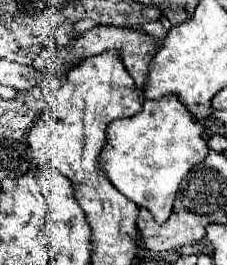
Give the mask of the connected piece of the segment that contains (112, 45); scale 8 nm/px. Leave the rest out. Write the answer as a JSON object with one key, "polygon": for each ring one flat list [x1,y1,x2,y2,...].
{"polygon":[[99,25,87,33,83,33,73,45,69,47,59,47,59,49,53,49,53,51,47,51,43,57,39,57,35,61,35,67,39,71,43,69,49,69,49,67,61,67,63,63,69,63,69,65,75,65,79,61,83,61,85,57,91,57,91,55,97,55,97,53,103,53,107,49,117,49,129,75,135,79,135,87,141,89,141,85,145,83,145,75,147,75,147,67,149,63,153,61,155,53,159,51,159,43,157,39,153,39,151,35,147,35,143,29,129,29,129,27,105,27,105,25]]}

